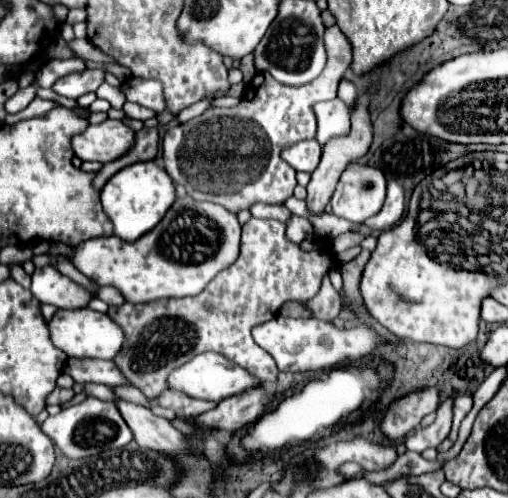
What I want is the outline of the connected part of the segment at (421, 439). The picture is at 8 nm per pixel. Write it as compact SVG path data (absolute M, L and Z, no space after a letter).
M447 397L441 405L439 405L439 415L435 419L433 425L429 425L427 429L421 431L413 431L411 435L407 435L405 445L409 451L417 451L421 453L427 447L435 447L441 439L439 437L447 437L447 429L451 427L451 419L453 419L453 397Z

